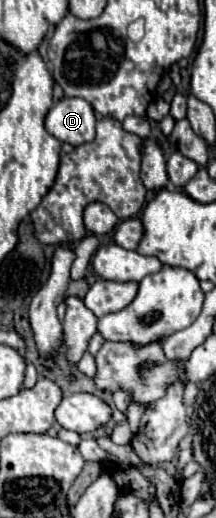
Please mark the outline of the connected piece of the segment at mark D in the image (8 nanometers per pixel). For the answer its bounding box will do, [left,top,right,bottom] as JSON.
[45,98,95,146]

